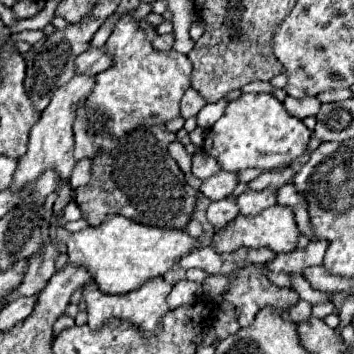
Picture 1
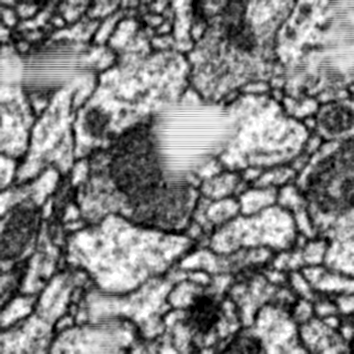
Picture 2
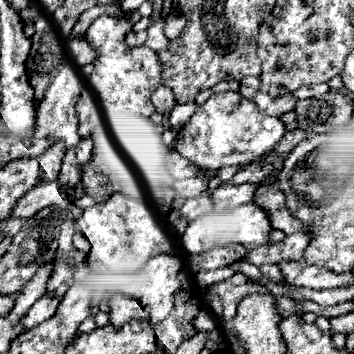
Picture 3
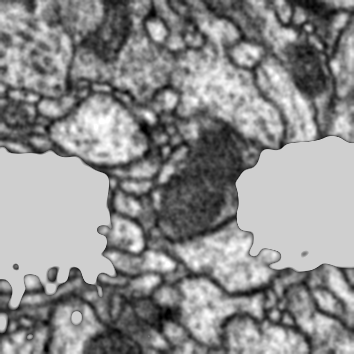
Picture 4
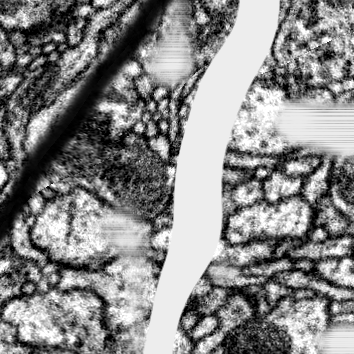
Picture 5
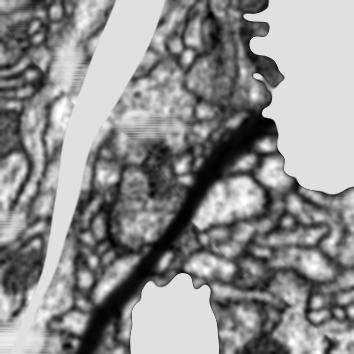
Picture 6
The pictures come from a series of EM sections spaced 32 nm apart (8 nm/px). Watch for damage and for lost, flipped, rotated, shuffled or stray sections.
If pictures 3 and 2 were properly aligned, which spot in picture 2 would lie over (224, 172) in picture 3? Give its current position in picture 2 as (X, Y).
(253, 172)

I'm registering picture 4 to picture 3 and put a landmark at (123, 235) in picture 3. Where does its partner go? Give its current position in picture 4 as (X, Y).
(238, 257)

